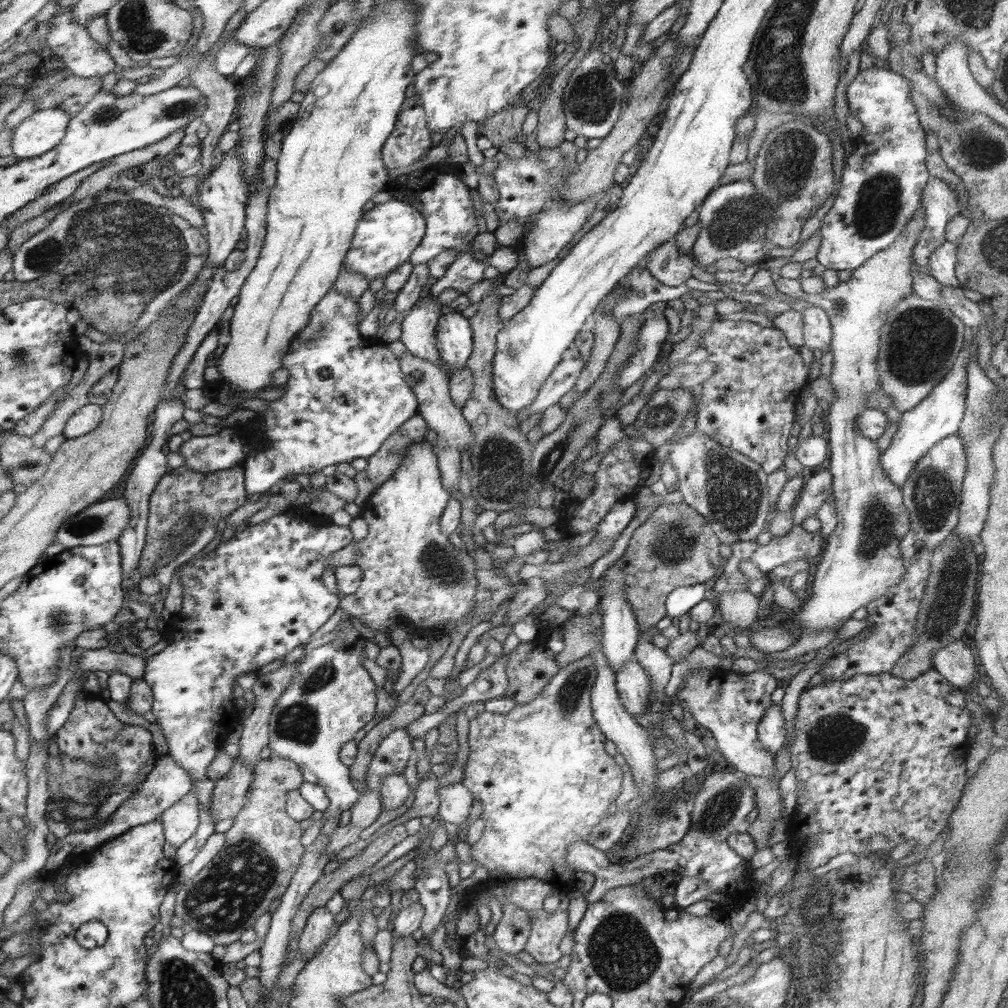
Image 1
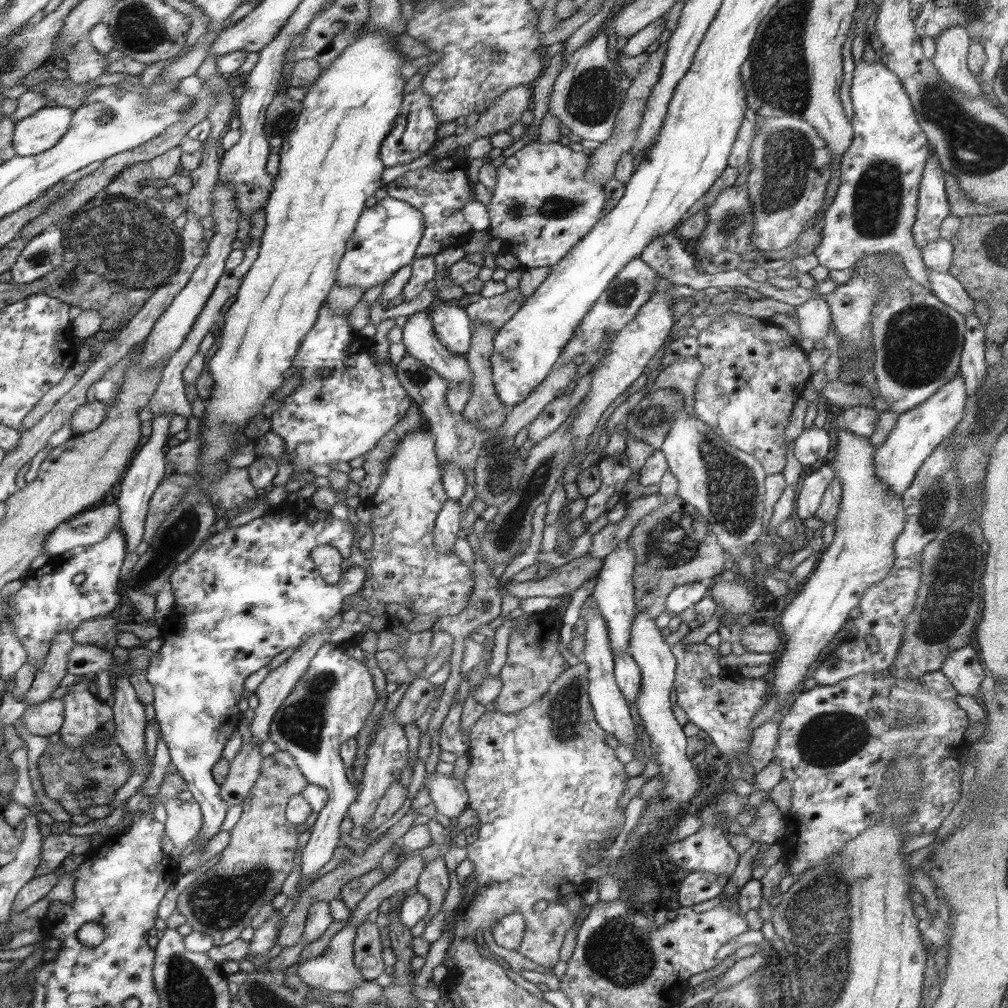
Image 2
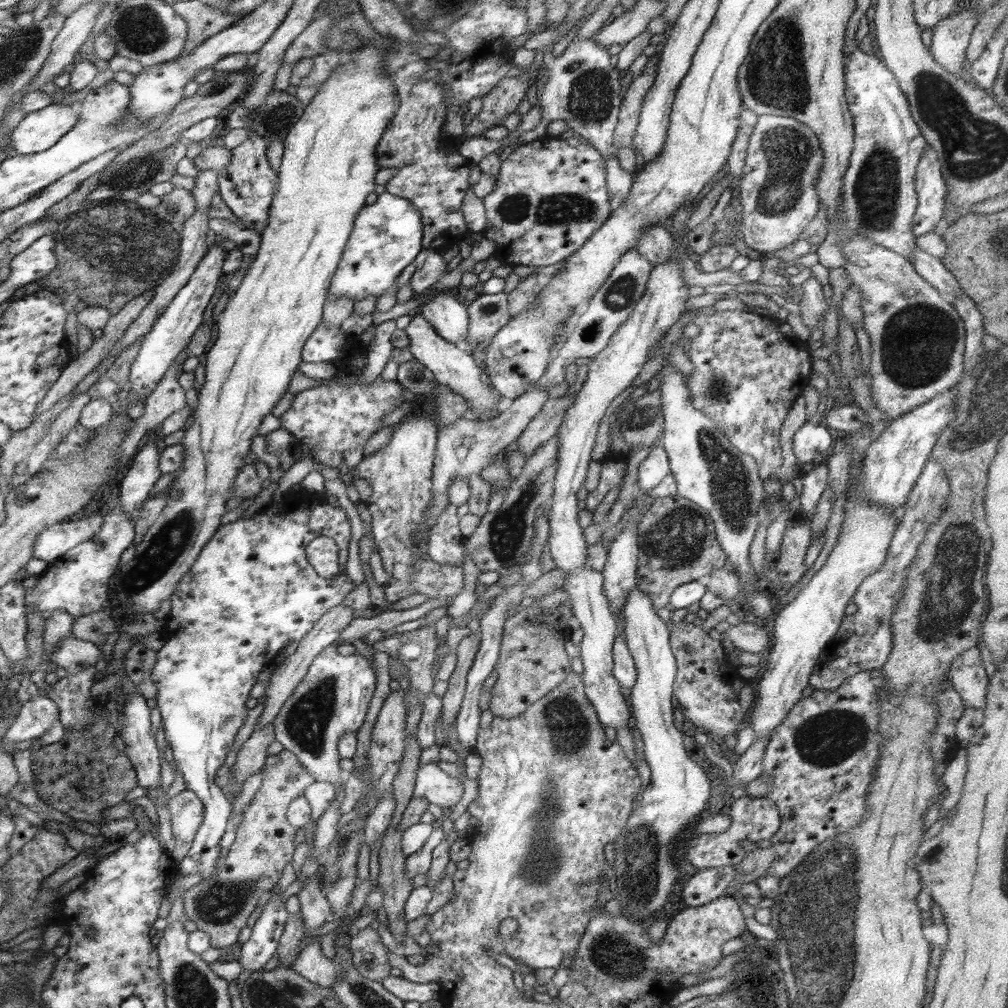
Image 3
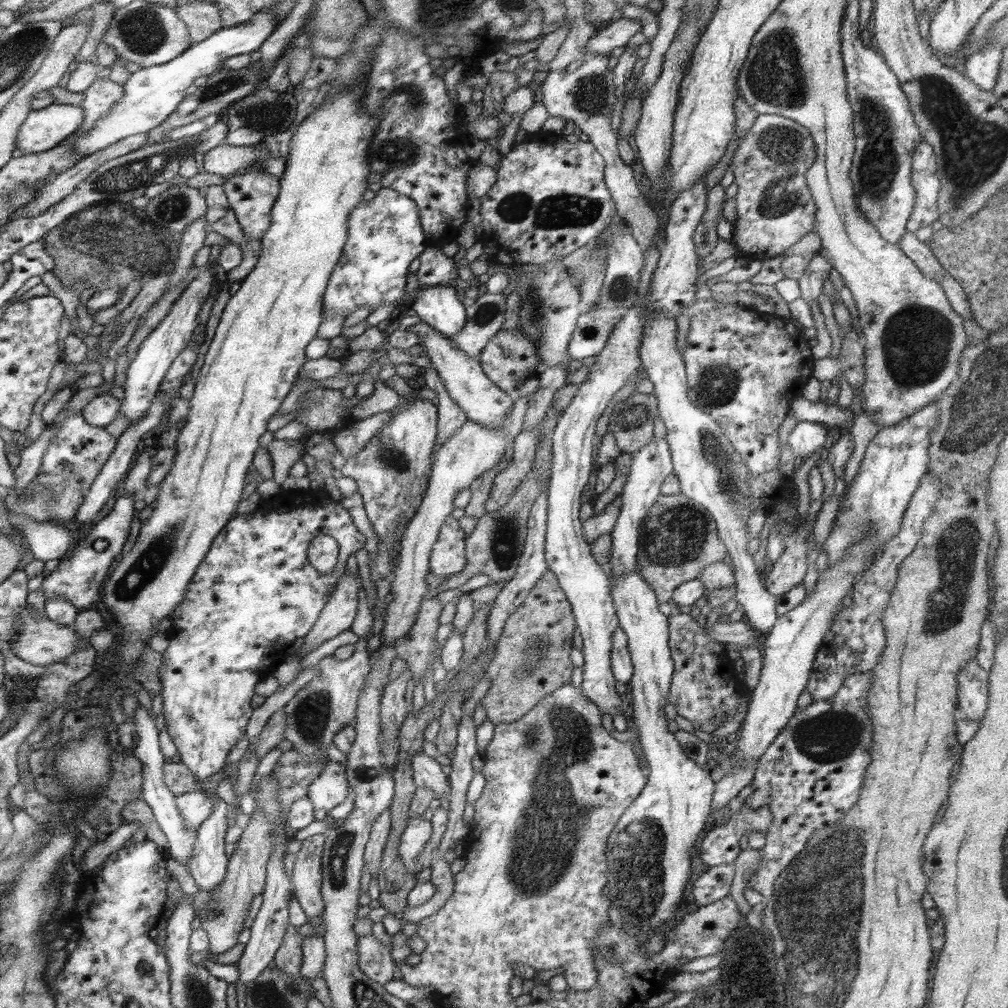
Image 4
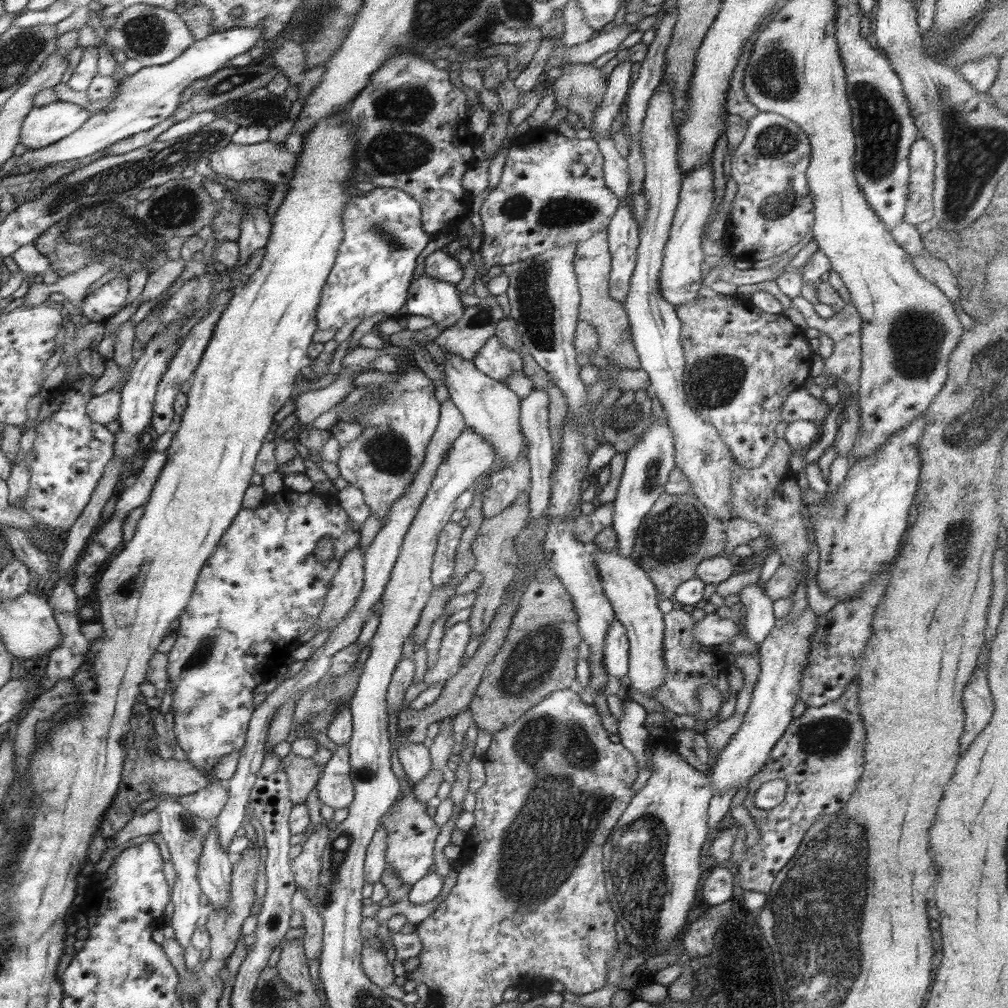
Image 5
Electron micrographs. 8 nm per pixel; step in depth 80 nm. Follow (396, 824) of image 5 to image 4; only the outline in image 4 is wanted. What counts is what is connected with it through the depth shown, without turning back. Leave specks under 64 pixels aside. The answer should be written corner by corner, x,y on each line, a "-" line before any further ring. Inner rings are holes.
414,816
414,819
406,820
406,829
399,840
398,852
406,863
406,868
409,868
415,878
424,869
419,862
419,856
429,843
433,831
431,822
423,820
422,816

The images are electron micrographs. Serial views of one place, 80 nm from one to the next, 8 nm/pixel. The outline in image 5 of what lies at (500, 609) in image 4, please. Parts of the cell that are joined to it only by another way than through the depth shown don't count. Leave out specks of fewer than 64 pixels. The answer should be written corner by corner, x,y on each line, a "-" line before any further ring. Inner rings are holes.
535,388
526,398
521,399
519,427
528,443
527,461
531,466
531,482
529,488
529,516
538,518
549,507
551,495
552,471
555,466
554,441
549,427
549,398
546,389

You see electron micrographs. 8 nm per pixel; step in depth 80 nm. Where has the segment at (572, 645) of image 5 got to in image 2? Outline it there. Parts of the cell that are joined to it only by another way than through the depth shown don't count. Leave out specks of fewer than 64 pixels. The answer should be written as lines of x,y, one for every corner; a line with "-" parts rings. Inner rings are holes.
570,595
558,598
558,607
547,606
546,610
540,613
526,616
522,621
511,622
514,630
510,633
507,659
499,674
502,689
495,700
496,711
513,713
525,709
544,696
548,688
554,684
554,680
558,680
558,676
570,667
556,647
563,625
562,618
570,604

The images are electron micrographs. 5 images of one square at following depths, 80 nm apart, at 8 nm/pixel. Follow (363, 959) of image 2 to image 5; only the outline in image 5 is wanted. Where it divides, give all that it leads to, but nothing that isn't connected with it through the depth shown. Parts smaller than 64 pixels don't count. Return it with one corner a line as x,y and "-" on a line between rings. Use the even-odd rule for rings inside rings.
364,943
361,956
361,967
369,979
381,989
394,984
397,974
394,964
384,951
379,951
374,945

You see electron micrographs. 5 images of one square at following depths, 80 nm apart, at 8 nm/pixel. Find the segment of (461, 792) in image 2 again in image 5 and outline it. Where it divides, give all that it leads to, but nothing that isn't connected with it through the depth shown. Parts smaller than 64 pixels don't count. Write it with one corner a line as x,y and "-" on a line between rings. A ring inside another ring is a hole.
398,726
398,758
403,764
403,768
410,780
416,783
422,778
426,778
432,770
432,759
429,748
424,745
407,742
405,732

